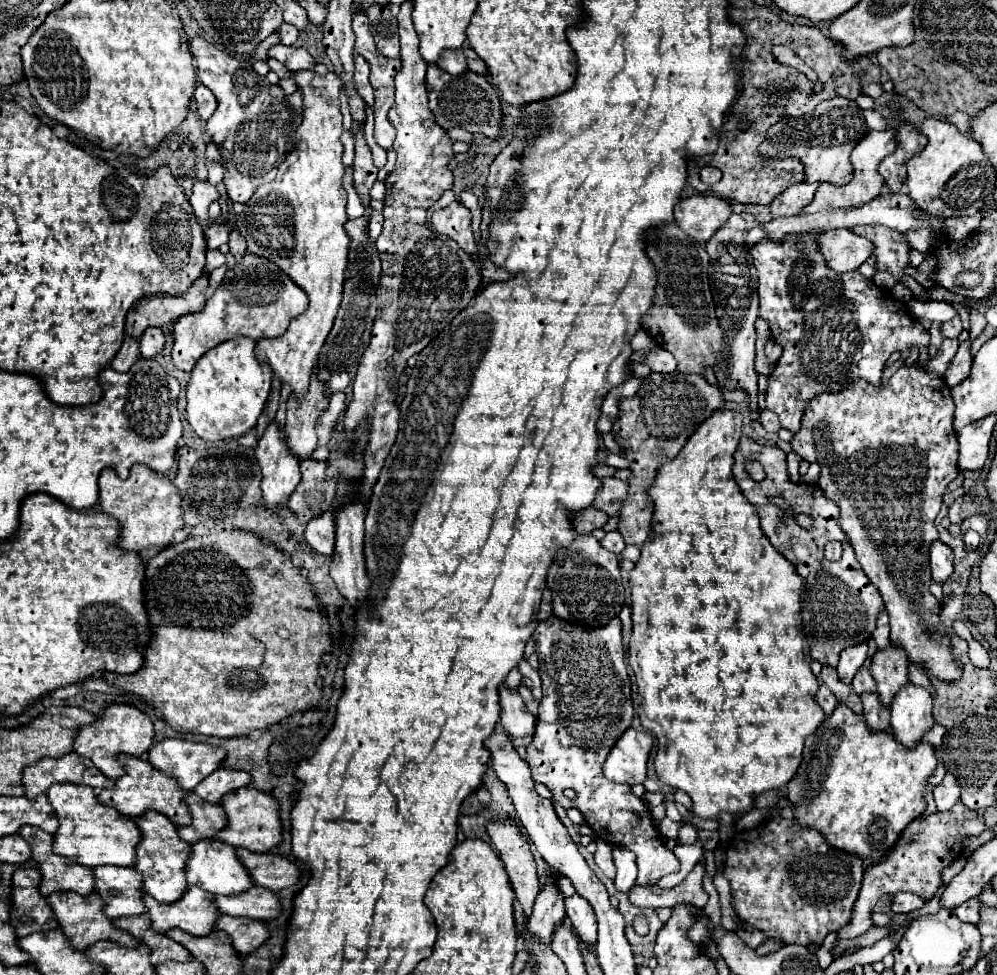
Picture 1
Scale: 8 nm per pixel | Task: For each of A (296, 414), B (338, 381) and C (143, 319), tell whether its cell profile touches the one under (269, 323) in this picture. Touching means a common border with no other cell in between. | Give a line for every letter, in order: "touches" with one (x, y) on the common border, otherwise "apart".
A: apart
B: apart
C: touches (191, 312)

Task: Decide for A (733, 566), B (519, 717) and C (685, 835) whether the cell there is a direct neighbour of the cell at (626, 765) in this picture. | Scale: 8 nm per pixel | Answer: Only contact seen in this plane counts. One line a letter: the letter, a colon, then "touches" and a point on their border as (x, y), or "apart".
A: touches (651, 733)
B: apart
C: apart

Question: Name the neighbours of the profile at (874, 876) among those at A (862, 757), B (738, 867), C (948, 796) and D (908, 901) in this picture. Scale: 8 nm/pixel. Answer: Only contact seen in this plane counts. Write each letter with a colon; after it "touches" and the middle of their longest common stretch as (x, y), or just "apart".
A: touches (894, 845)
B: touches (854, 901)
C: touches (949, 808)
D: touches (911, 892)

